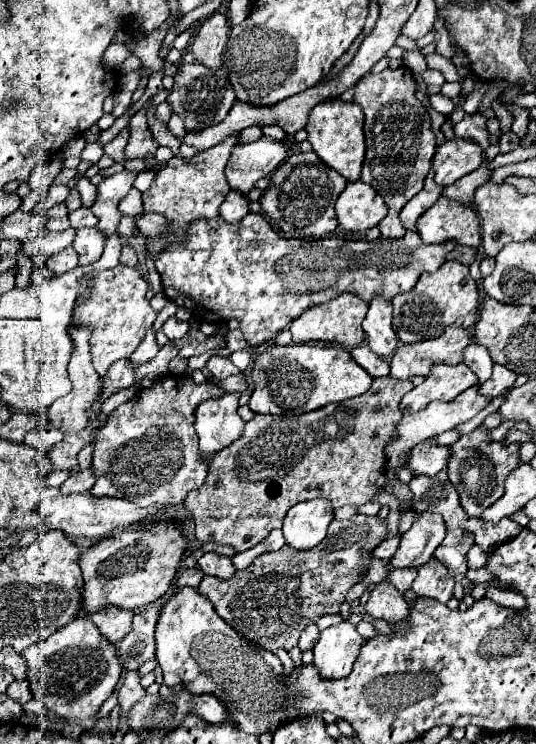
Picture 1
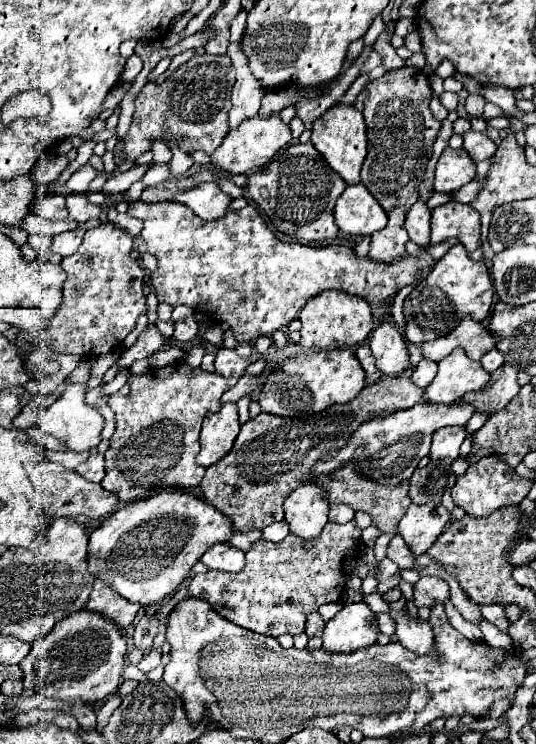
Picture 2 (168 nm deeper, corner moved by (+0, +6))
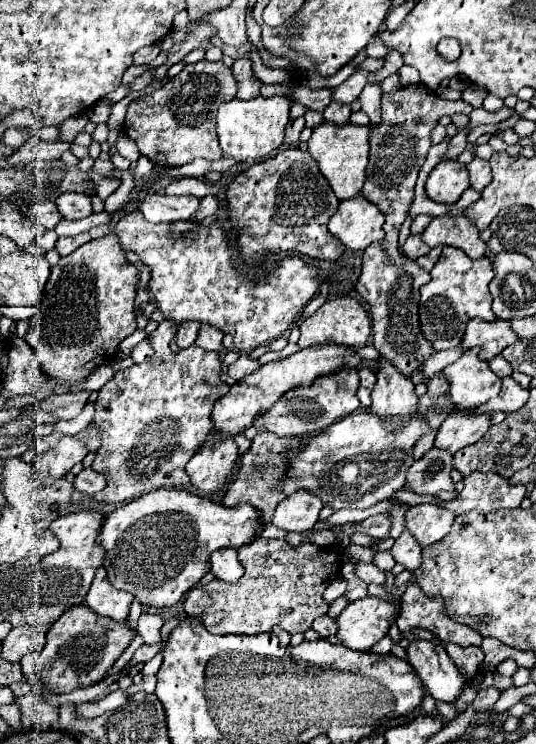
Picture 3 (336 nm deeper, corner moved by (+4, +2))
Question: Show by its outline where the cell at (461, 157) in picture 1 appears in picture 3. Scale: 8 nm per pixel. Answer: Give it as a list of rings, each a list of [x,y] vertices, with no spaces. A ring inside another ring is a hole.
[[[441,161],[425,183],[427,197],[439,203],[457,203],[461,193],[469,187],[469,175],[459,161]]]

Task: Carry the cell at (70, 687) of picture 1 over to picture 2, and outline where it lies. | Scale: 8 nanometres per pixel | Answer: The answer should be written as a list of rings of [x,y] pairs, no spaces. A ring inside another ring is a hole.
[[[77,611],[59,621],[51,633],[35,641],[27,657],[19,663],[25,689],[33,689],[53,699],[103,701],[121,685],[123,663],[127,655],[127,637],[121,627],[103,619],[97,611]]]

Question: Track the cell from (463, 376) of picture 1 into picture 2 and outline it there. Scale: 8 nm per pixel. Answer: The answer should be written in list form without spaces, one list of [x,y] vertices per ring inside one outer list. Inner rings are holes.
[[[455,349],[437,365],[439,373],[425,389],[425,397],[431,403],[453,403],[469,391],[481,391],[491,381],[481,361],[469,359],[463,349]]]

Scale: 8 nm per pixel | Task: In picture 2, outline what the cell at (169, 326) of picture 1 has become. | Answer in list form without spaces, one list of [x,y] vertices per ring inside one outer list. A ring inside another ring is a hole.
[[[185,317],[183,321],[175,323],[175,333],[173,333],[173,339],[175,341],[193,341],[197,337],[197,323],[195,323],[195,317]]]

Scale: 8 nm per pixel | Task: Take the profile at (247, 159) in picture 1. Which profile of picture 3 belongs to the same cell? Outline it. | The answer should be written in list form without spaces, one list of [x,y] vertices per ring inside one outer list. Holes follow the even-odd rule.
[[[257,97],[255,101],[231,99],[229,103],[219,105],[217,111],[217,135],[219,145],[223,149],[225,159],[235,159],[239,165],[247,165],[251,161],[263,161],[271,153],[275,153],[283,145],[285,127],[289,123],[289,107],[291,101],[287,97]]]

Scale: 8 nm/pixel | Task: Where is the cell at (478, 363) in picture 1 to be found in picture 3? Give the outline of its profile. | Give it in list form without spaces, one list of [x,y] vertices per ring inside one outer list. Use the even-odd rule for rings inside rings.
[[[497,355],[497,357],[493,357],[491,361],[489,361],[489,367],[491,367],[491,371],[497,375],[497,377],[507,377],[507,375],[511,375],[511,365],[501,357],[501,355]]]

